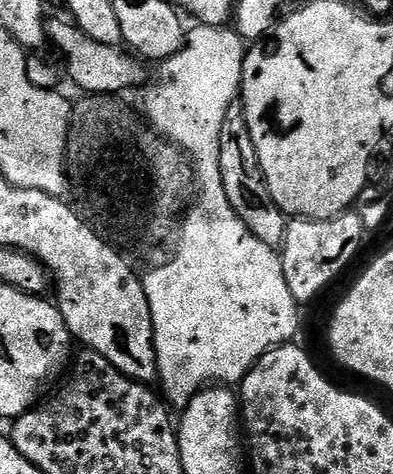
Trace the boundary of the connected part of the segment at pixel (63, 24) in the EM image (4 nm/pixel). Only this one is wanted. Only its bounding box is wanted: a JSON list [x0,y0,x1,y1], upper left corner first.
[47,18,145,96]

